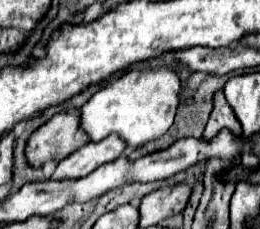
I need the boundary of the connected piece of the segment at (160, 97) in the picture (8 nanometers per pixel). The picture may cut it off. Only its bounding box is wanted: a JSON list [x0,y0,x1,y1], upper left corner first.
[80,68,180,148]

